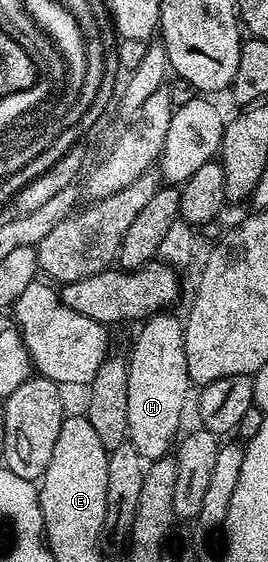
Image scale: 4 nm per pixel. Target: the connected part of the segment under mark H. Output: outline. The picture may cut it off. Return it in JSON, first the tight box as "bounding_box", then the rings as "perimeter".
{"bounding_box":[127,314,193,462],"perimeter":[[[172,314],[150,316],[139,325],[140,333],[132,344],[132,356],[127,357],[128,440],[148,462],[169,455],[173,451],[181,435],[180,419],[183,418],[184,407],[188,404],[188,388],[193,387],[186,366],[184,326],[181,317],[168,315]]]}

